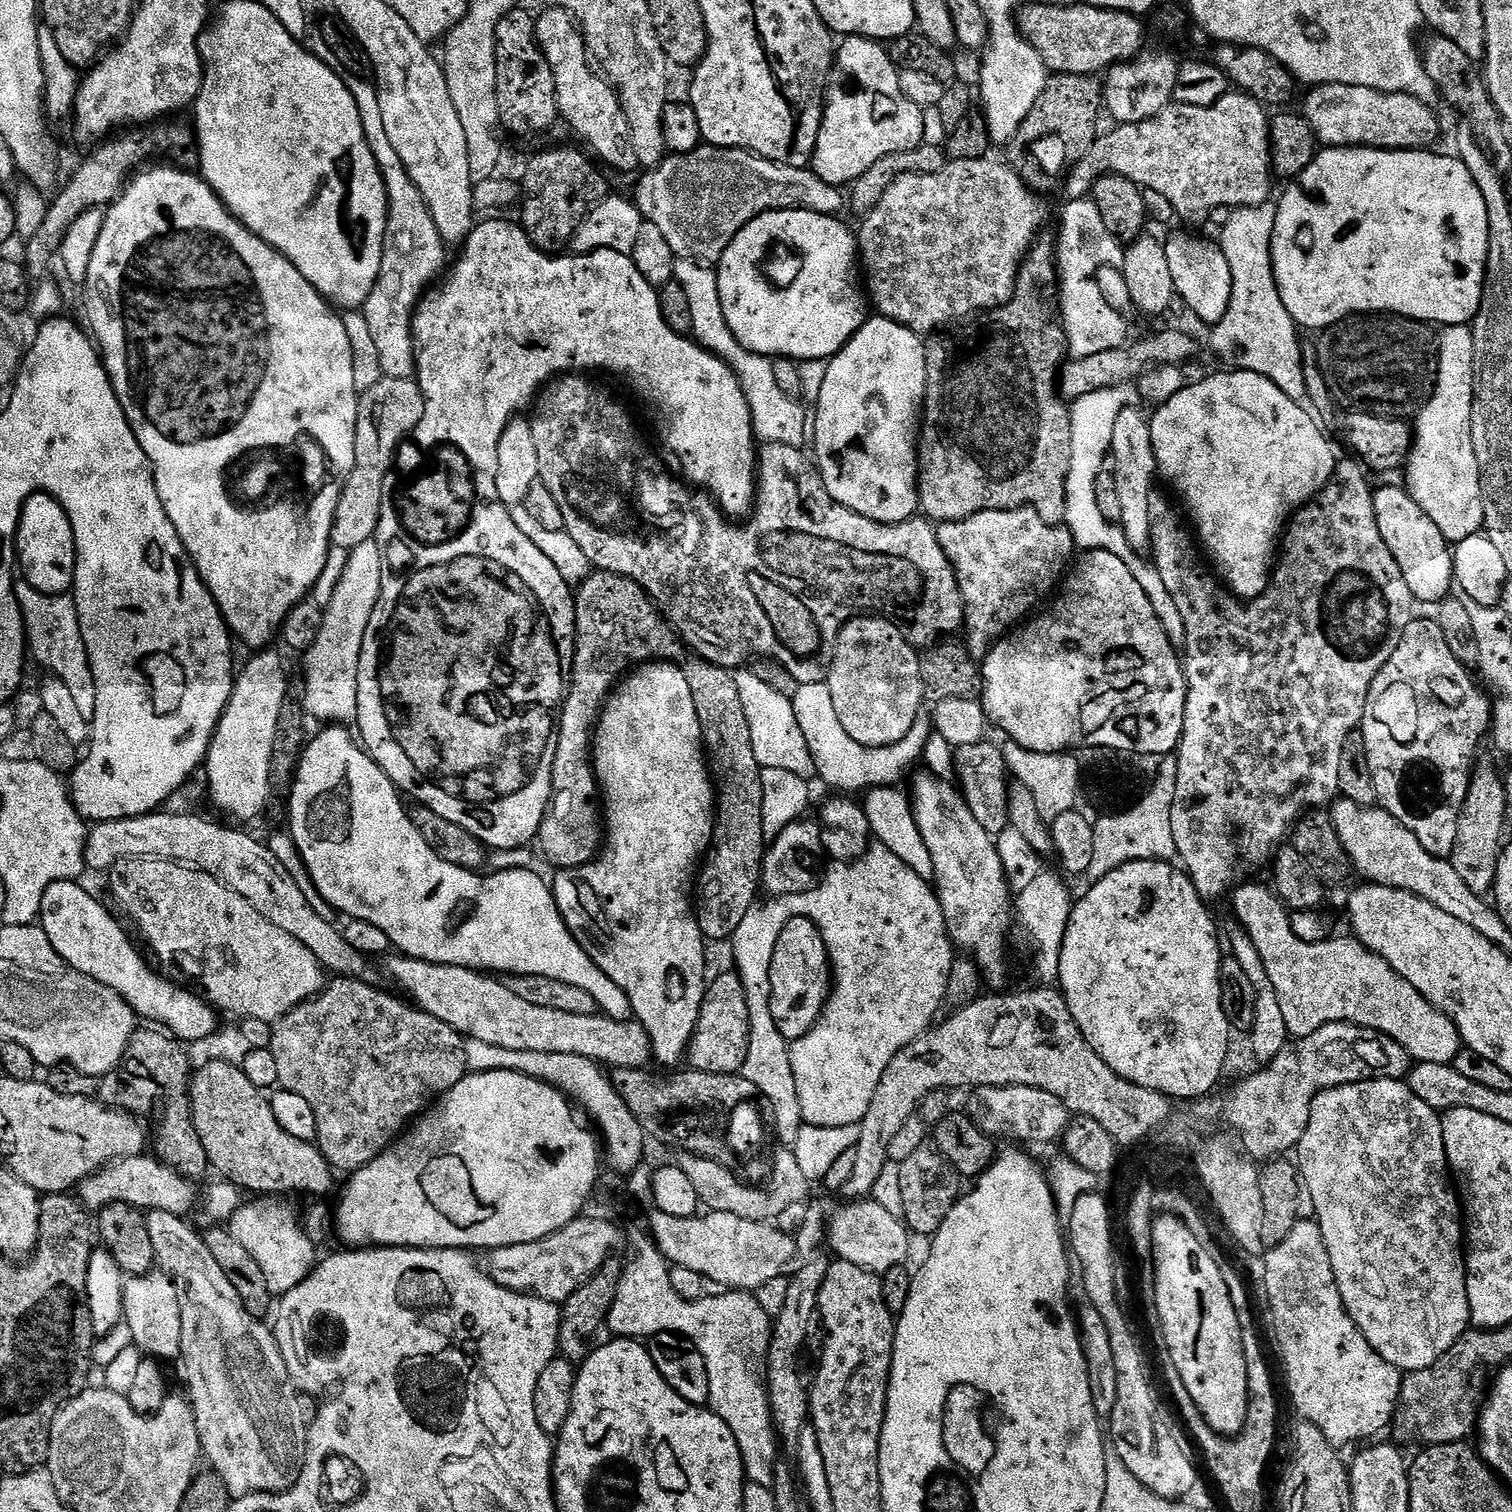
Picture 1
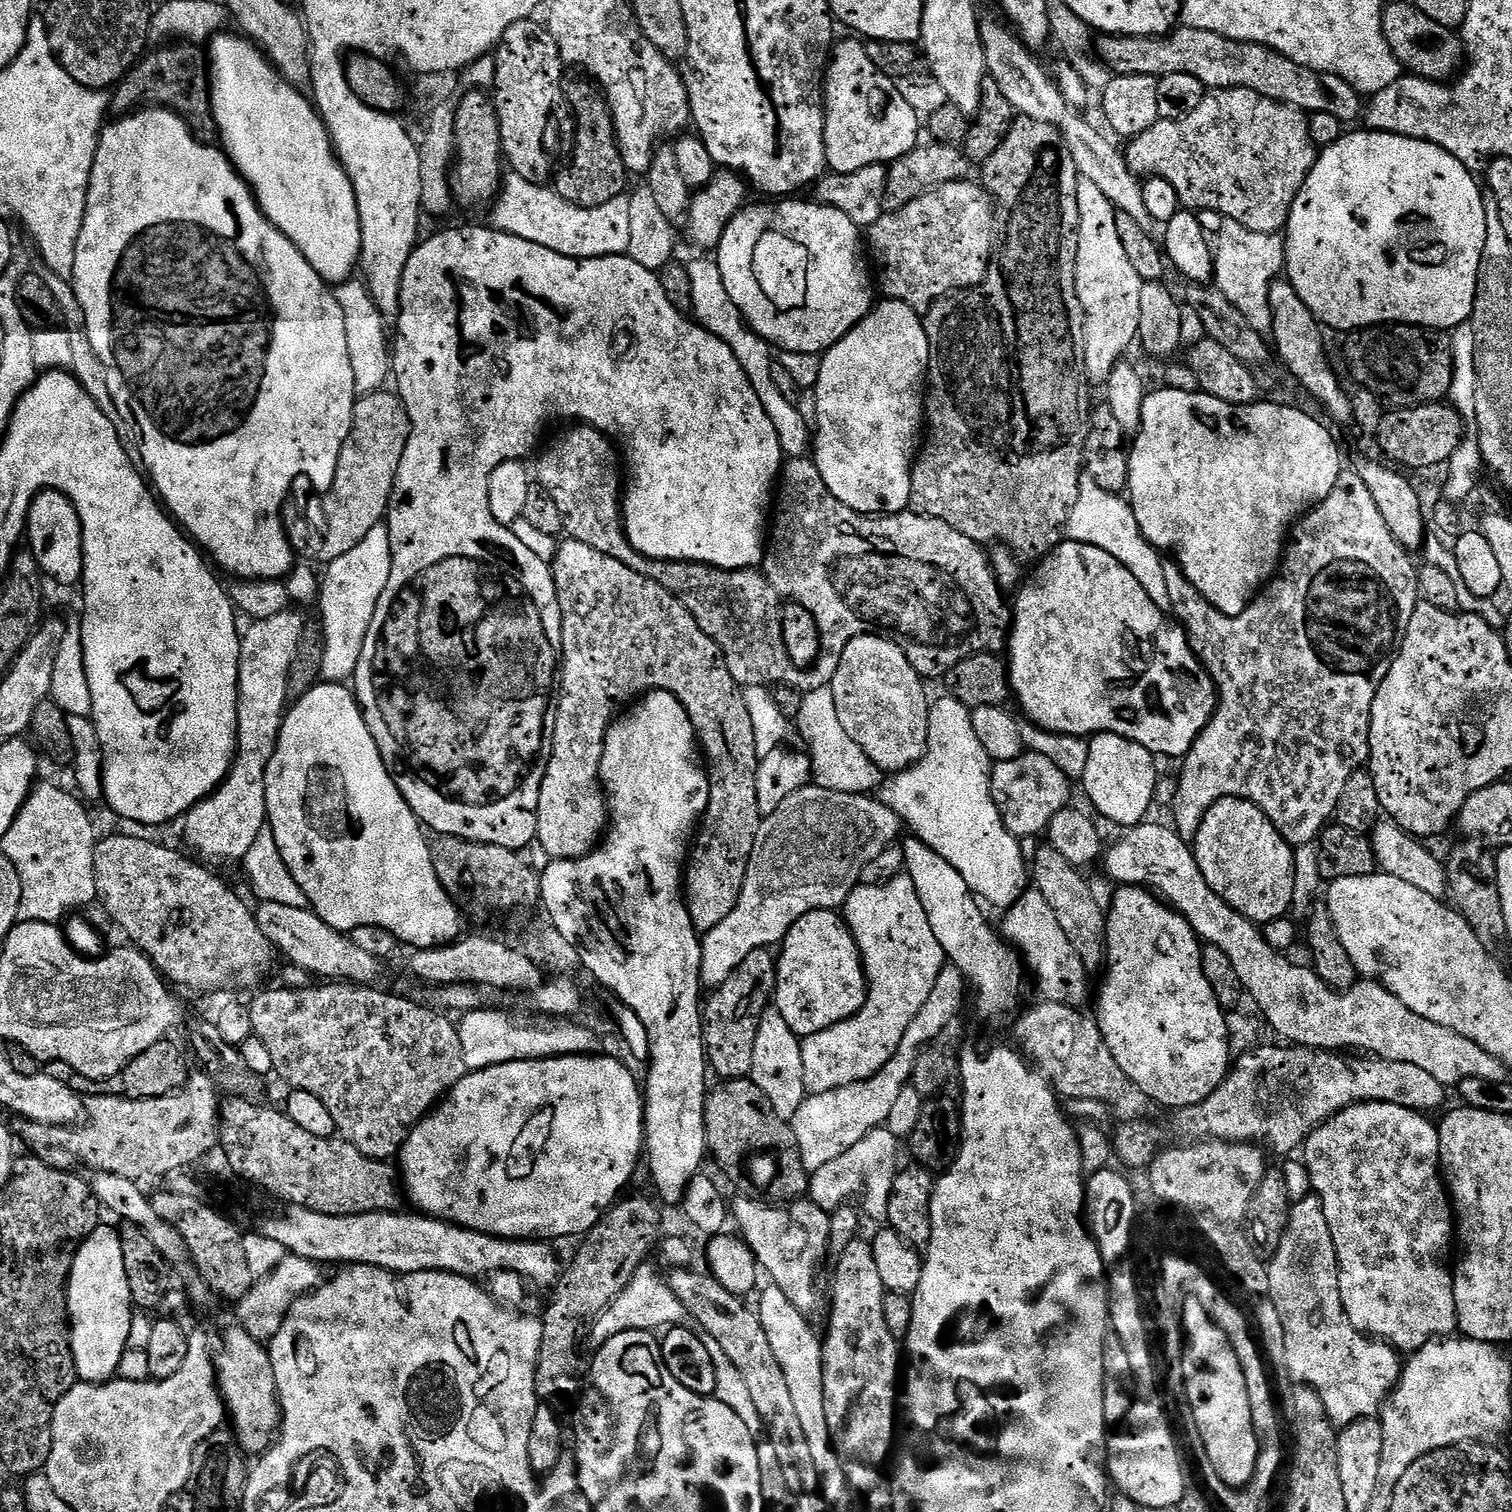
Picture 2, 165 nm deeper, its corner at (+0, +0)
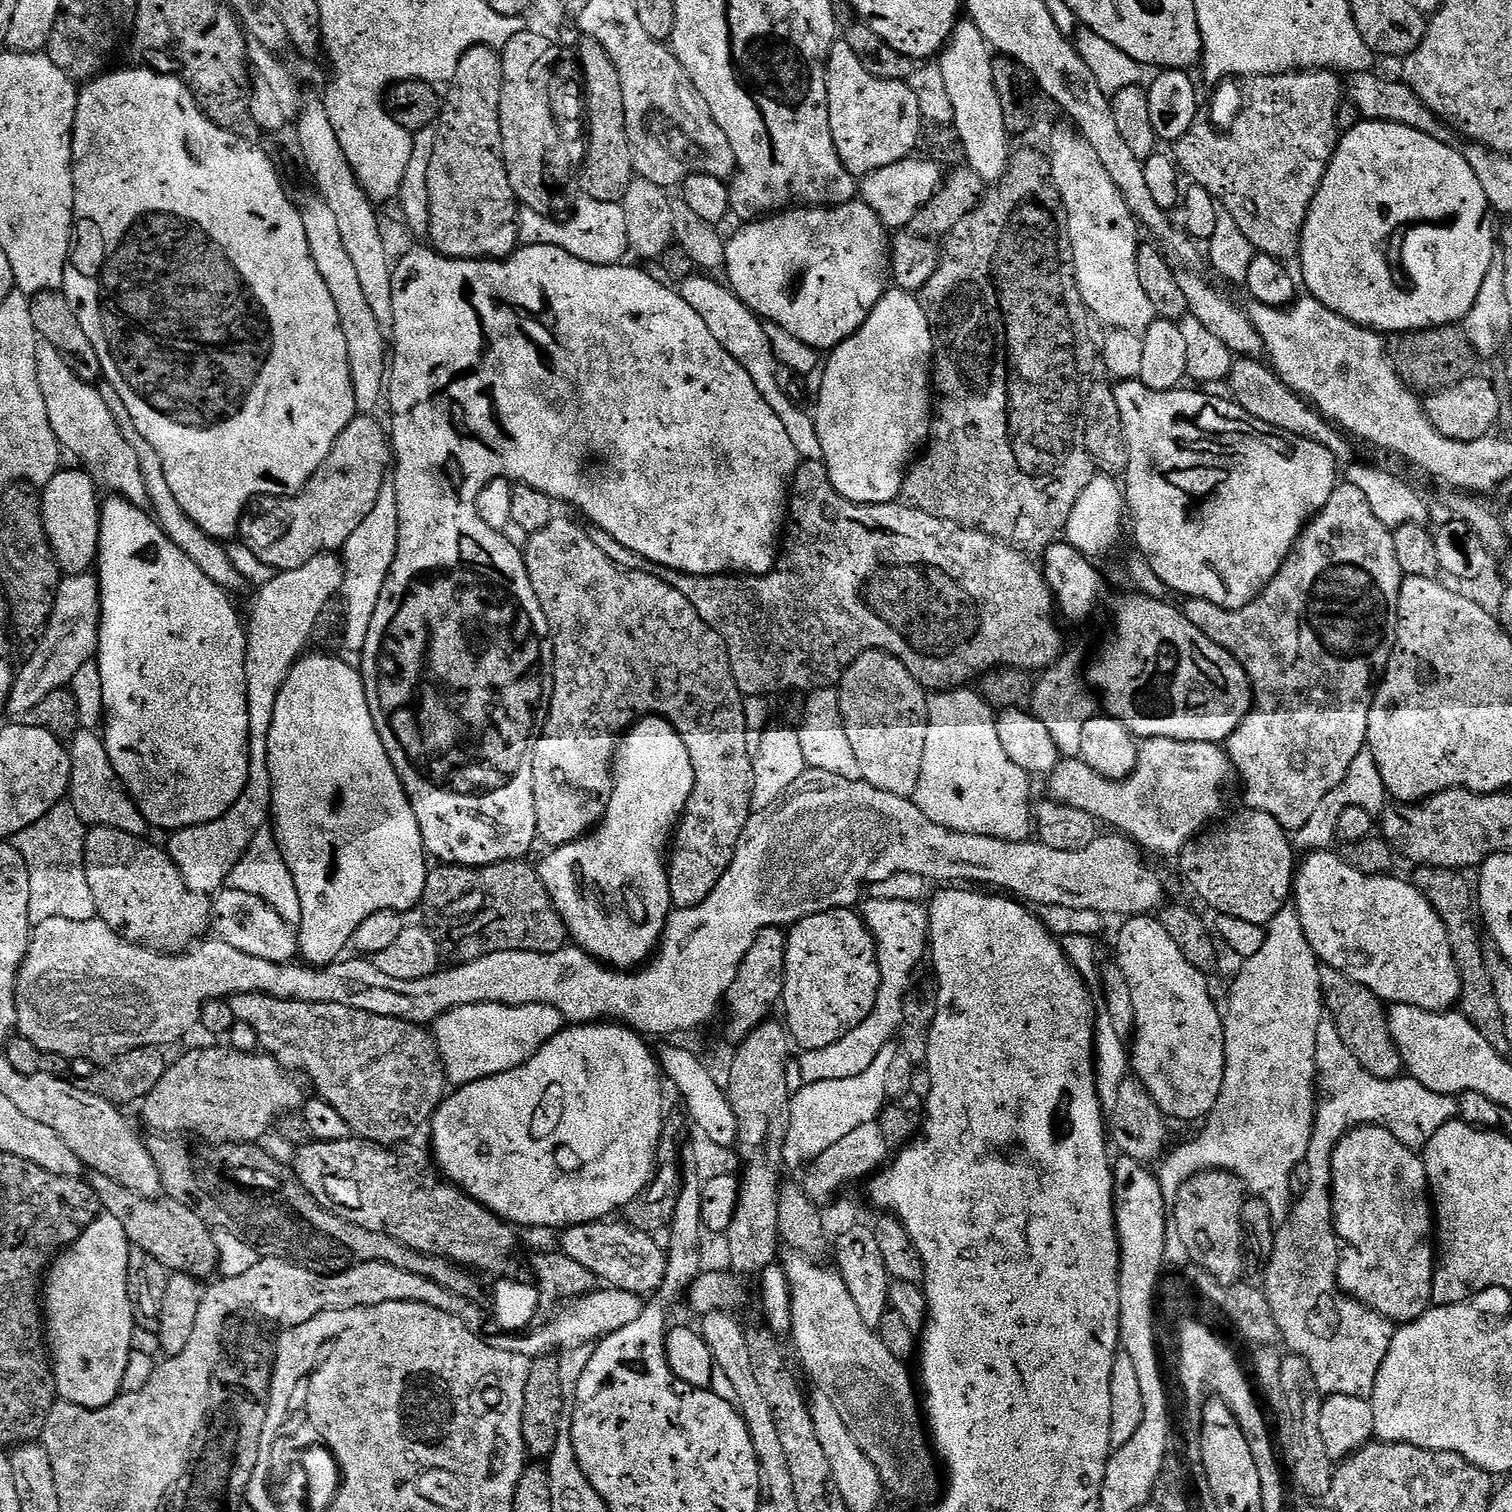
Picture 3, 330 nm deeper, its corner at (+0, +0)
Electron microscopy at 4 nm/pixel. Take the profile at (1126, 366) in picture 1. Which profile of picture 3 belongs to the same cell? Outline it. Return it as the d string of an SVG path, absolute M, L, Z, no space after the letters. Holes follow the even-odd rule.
M1256 358L1233 359L1227 381L1234 392L1235 403L1243 406L1250 418L1258 418L1258 422L1266 422L1266 426L1274 426L1291 436L1318 442L1318 446L1326 446L1326 450L1330 450L1338 462L1351 461L1353 441L1335 424L1325 420L1303 396L1286 386L1286 382L1282 382L1279 374L1273 372L1267 363L1259 364L1260 362Z

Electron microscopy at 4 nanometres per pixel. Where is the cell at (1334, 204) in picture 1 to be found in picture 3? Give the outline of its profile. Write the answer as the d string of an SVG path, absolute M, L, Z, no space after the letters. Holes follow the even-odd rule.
M1361 119L1360 124L1354 126L1354 130L1341 135L1336 153L1328 163L1326 174L1318 186L1316 197L1312 200L1308 211L1298 257L1301 272L1299 275L1302 277L1303 287L1305 284L1308 287L1305 288L1307 295L1322 302L1322 306L1334 310L1334 314L1381 334L1413 332L1419 328L1440 328L1443 324L1459 325L1464 317L1470 314L1474 306L1474 298L1478 298L1478 290L1482 290L1482 278L1486 278L1492 265L1492 257L1498 248L1497 241L1494 239L1494 228L1492 232L1487 218L1484 217L1486 214L1489 215L1489 212L1490 205L1486 198L1486 190L1482 190L1482 182L1474 178L1474 170L1470 170L1466 158L1459 150L1438 142L1410 126Z

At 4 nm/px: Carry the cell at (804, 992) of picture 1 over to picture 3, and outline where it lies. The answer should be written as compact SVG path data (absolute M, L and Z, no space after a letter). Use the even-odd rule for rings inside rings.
M835 908L822 914L802 918L791 925L787 933L786 970L784 971L783 1019L797 1049L809 1052L834 1046L854 1026L858 1026L872 1013L880 989L880 967L876 953L876 940L865 924L863 915L850 908Z

